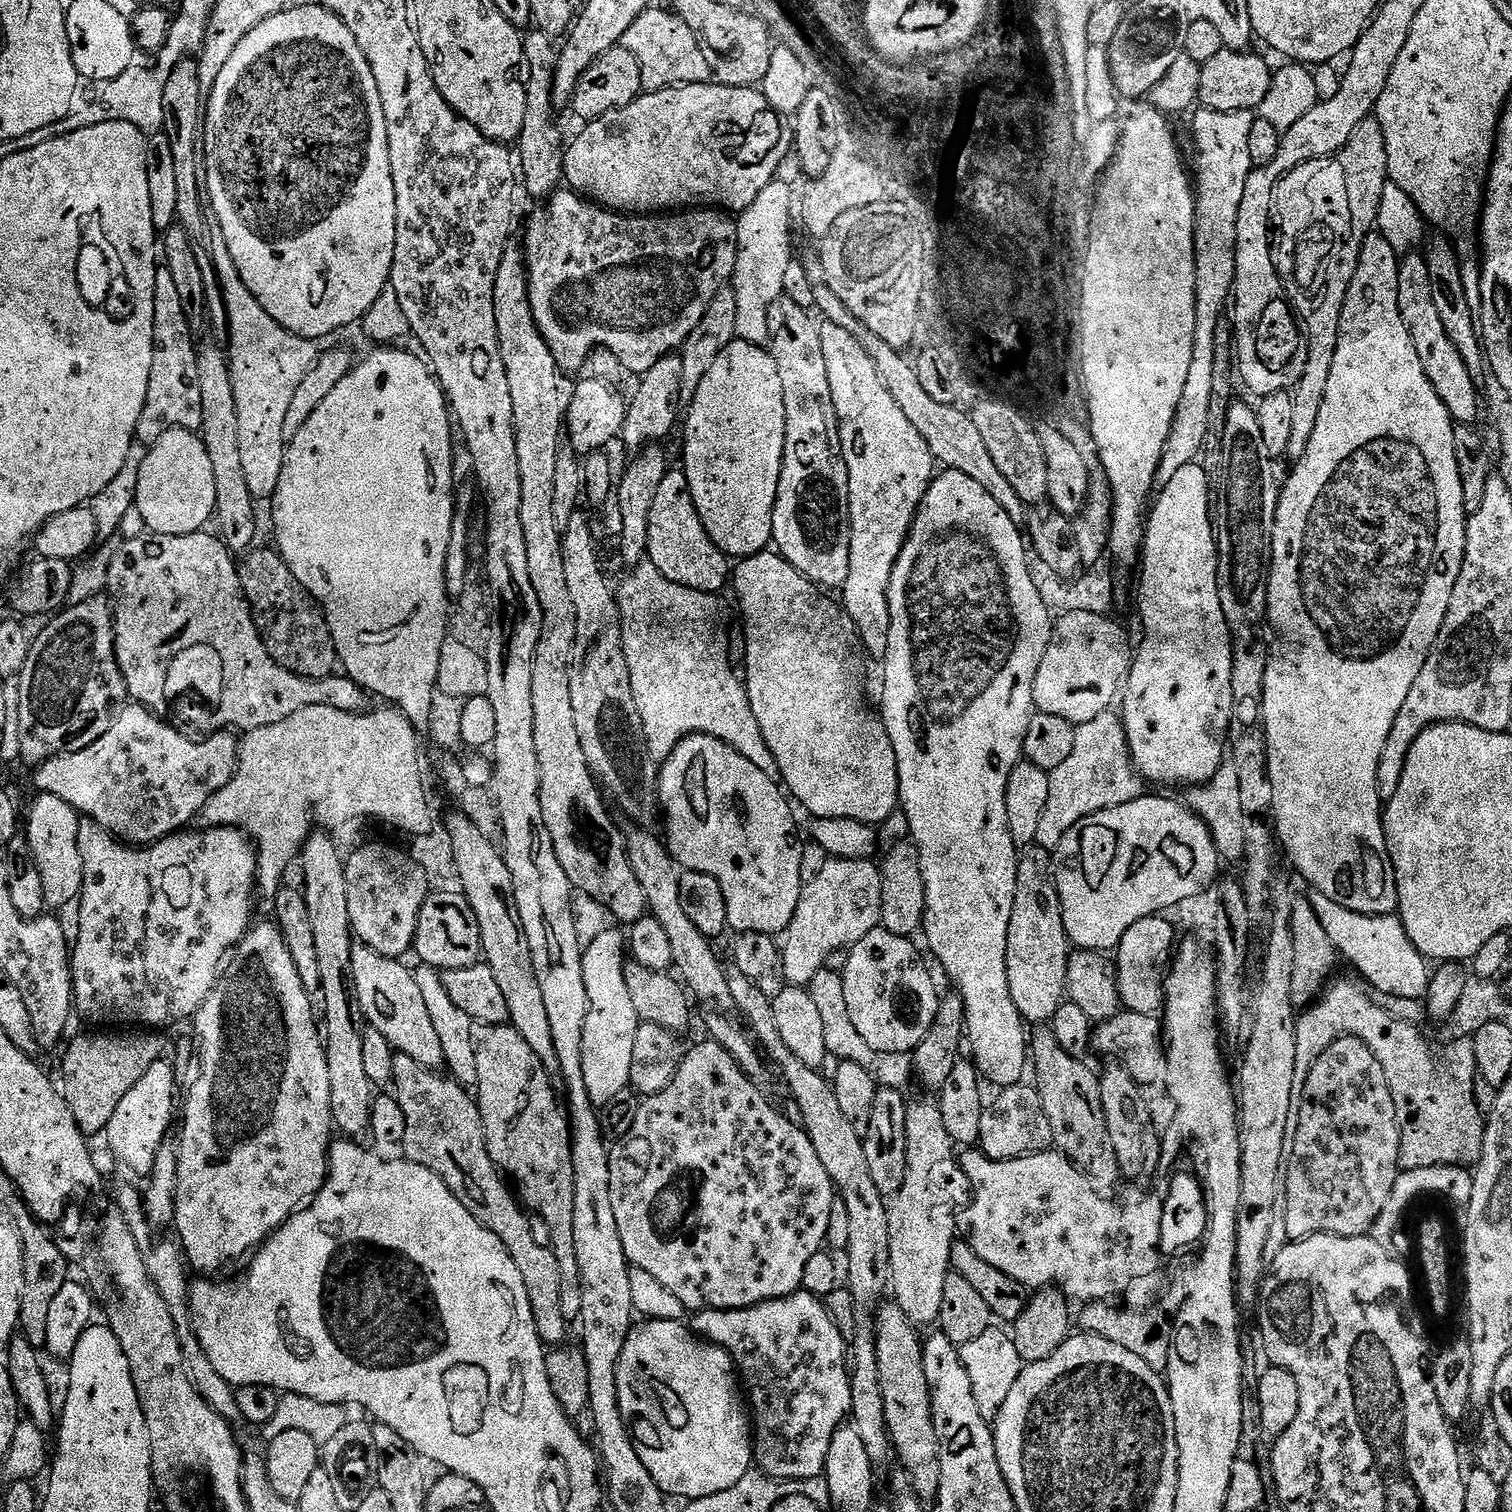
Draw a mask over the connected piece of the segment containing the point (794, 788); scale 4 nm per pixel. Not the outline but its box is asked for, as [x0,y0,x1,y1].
[734,550,900,826]

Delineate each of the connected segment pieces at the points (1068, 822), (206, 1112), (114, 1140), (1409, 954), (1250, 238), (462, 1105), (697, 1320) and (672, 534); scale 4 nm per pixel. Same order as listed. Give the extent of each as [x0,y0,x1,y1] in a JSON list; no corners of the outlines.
[[1036,710,1146,850],[174,923,334,1274],[106,1058,178,1178],[1311,891,1430,1000],[1234,162,1308,398],[391,1054,570,1345],[690,1290,852,1482],[647,470,730,594]]

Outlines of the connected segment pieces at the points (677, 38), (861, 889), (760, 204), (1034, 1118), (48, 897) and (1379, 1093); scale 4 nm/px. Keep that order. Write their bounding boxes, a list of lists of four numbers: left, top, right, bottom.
[[620,6,711,89],[782,858,882,985],[730,178,794,345],[978,1083,1054,1160],[26,794,84,909],[1282,1036,1400,1241]]

